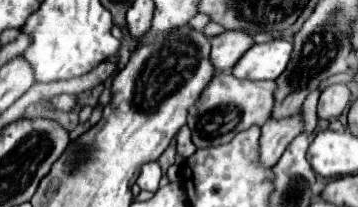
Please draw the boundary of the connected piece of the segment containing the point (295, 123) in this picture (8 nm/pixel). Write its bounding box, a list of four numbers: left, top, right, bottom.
[260,110,304,166]

